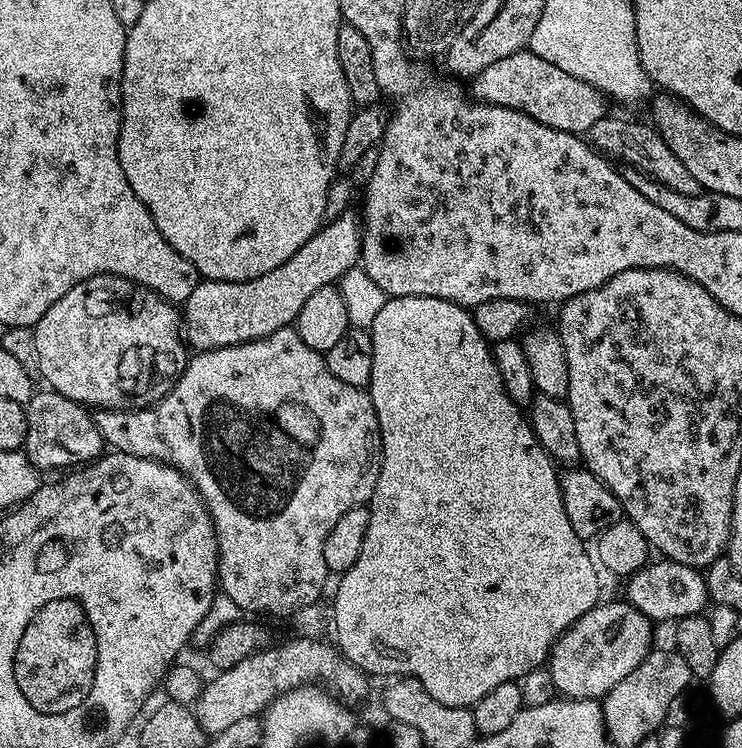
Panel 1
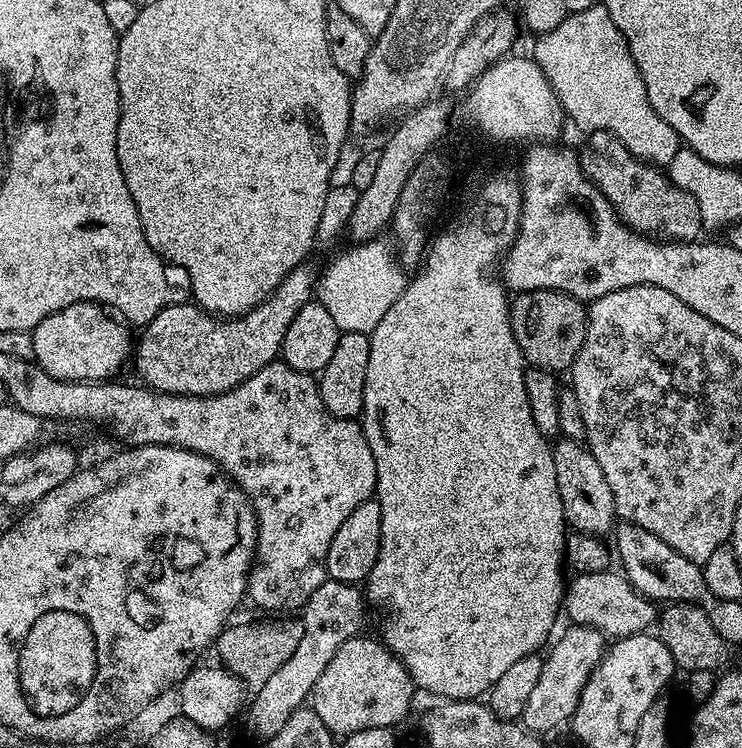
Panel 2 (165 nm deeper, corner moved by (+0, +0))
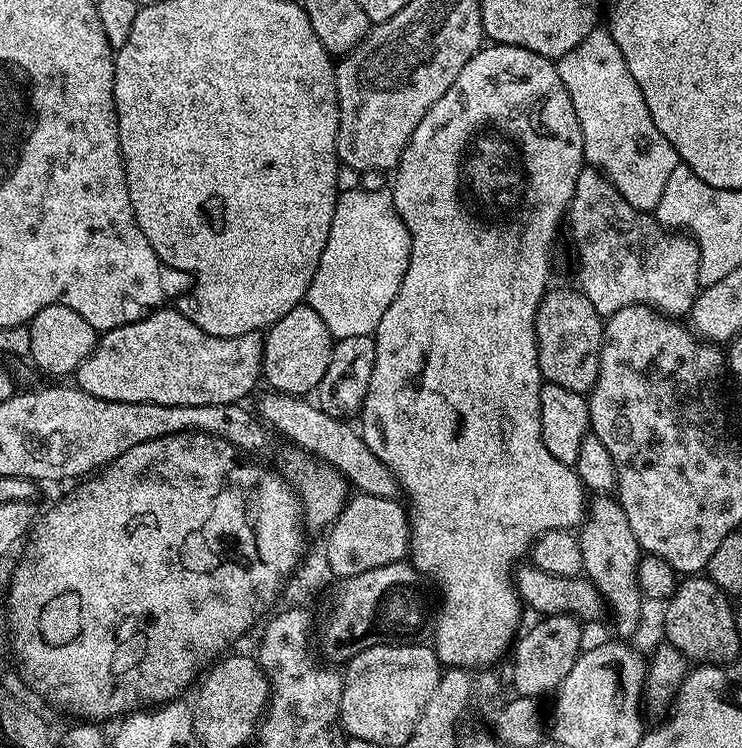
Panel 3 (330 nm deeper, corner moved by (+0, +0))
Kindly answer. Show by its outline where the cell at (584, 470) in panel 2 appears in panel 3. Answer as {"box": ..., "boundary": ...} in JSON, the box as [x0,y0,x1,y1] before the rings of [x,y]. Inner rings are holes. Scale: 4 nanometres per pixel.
{"box":[578,495,646,637],"boundary":[[[611,495],[596,496],[587,505],[586,515],[578,528],[578,539],[582,546],[583,575],[591,580],[595,588],[604,597],[610,616],[616,619],[616,628],[621,637],[628,635],[640,624],[640,607],[646,604],[640,591],[640,557],[638,538],[630,530],[626,519],[626,510],[622,510],[619,499]]]}

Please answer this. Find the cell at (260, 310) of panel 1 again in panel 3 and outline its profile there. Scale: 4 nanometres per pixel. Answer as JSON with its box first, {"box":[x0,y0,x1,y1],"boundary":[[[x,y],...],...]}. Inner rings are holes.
{"box":[75,306,264,406],"boundary":[[[161,306],[138,322],[103,333],[94,350],[76,367],[75,387],[103,400],[150,402],[162,406],[210,406],[247,401],[247,396],[251,397],[257,391],[256,383],[259,385],[262,380],[264,336],[260,332],[247,332],[234,338],[218,338],[194,326],[194,322],[175,307],[168,307]]]}

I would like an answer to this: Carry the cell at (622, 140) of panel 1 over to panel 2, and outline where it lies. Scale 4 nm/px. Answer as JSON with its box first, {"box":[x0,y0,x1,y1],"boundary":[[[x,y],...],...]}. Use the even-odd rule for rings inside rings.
{"box":[578,132,704,242],"boundary":[[[609,132],[587,133],[585,142],[578,148],[580,169],[592,181],[592,185],[612,203],[617,216],[634,232],[656,234],[668,242],[692,242],[702,232],[704,223],[698,210],[698,202],[690,194],[672,185],[659,167],[645,164],[614,134]]]}

